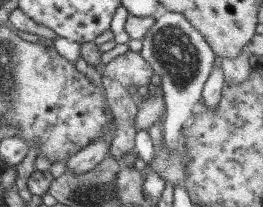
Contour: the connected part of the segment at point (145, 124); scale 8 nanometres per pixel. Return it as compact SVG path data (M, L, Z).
M148 85L142 91L133 125L136 130L149 129L154 123L163 120L166 112L164 95L160 86Z

